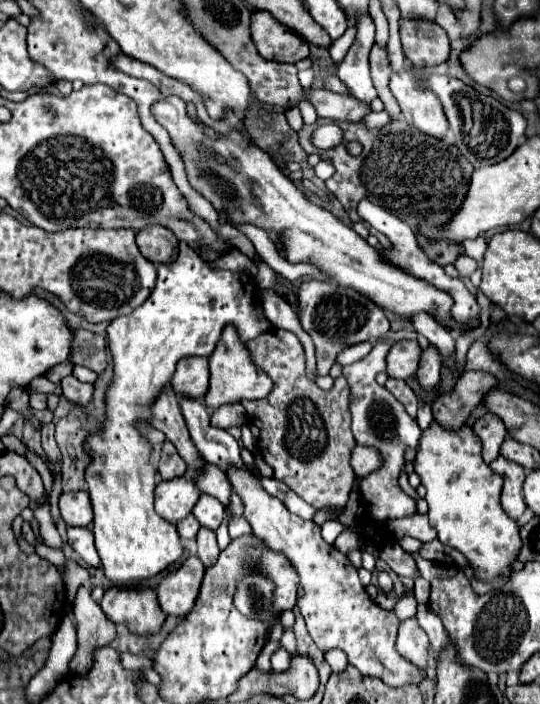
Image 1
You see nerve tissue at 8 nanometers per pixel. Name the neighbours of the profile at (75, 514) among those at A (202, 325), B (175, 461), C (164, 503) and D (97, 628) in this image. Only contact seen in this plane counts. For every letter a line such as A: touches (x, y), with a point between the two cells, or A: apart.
A: touches (91, 506)
B: apart
C: apart
D: apart

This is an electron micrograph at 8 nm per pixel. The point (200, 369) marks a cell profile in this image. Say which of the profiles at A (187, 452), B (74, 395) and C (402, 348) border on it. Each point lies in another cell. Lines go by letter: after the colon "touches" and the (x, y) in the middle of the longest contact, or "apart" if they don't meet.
A: touches (172, 389)
B: apart
C: apart

